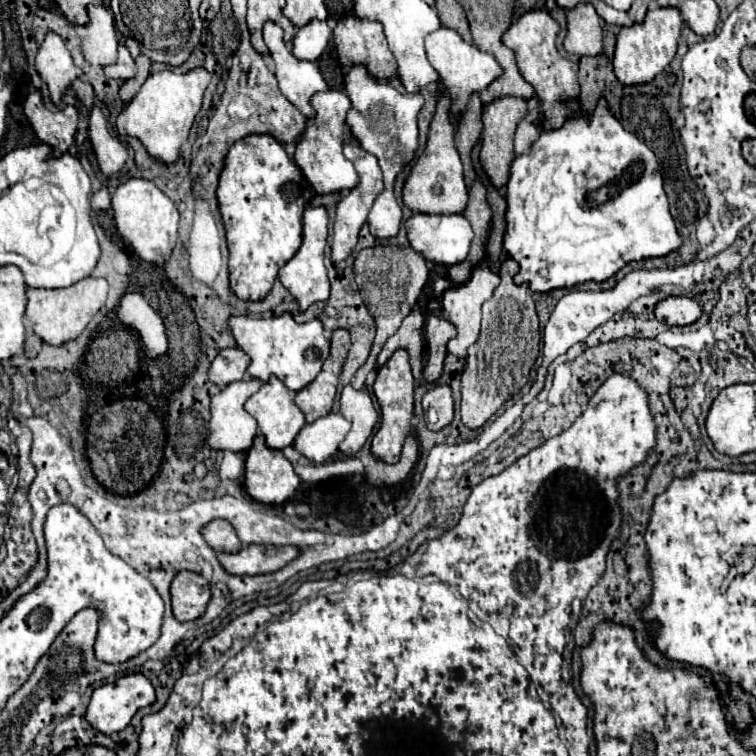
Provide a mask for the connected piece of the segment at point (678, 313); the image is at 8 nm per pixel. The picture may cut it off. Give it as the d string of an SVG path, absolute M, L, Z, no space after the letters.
M666 297L656 303L654 315L658 321L664 321L666 325L690 325L700 317L702 309L694 299L688 297Z

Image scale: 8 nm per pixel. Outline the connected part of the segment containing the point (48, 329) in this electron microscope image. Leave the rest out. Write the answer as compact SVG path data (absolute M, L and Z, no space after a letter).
M84 277L78 283L62 289L26 289L26 319L34 327L36 335L50 345L62 345L70 339L76 339L90 319L100 311L106 301L108 283L106 279Z

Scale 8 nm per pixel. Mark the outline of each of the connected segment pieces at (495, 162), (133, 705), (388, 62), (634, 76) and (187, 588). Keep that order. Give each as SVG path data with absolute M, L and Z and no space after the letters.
M500 97L494 99L492 103L484 105L482 111L482 149L480 149L480 163L486 171L486 175L490 177L494 187L502 187L506 185L508 177L510 177L510 165L514 161L514 131L518 121L526 115L526 101L520 97Z
M132 673L132 675L124 675L120 677L116 683L110 683L110 685L102 685L98 689L94 689L92 693L92 699L88 703L88 709L86 709L86 721L98 729L100 733L104 735L112 735L112 733L118 733L122 731L130 719L134 717L134 713L142 707L148 707L152 705L156 699L154 695L154 687L152 683L142 675L142 673Z
M354 15L342 17L342 19L338 19L338 23L334 27L334 43L336 43L338 61L344 67L364 65L368 69L368 73L378 81L386 81L396 73L394 55L392 55L392 51L388 47L388 41L384 37L382 25L378 21L364 21L364 19L358 19Z
M658 7L646 13L644 23L634 23L632 27L622 27L616 37L614 51L614 75L622 85L638 85L648 83L656 75L660 75L676 55L678 39L682 29L682 17L674 7Z
M178 571L170 585L172 613L178 621L198 619L210 601L208 581L192 571Z

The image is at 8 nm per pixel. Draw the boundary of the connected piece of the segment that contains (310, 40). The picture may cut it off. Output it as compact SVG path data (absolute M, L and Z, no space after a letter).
M310 21L296 31L292 39L292 53L304 61L316 61L326 49L330 37L332 29L326 25L326 21Z

